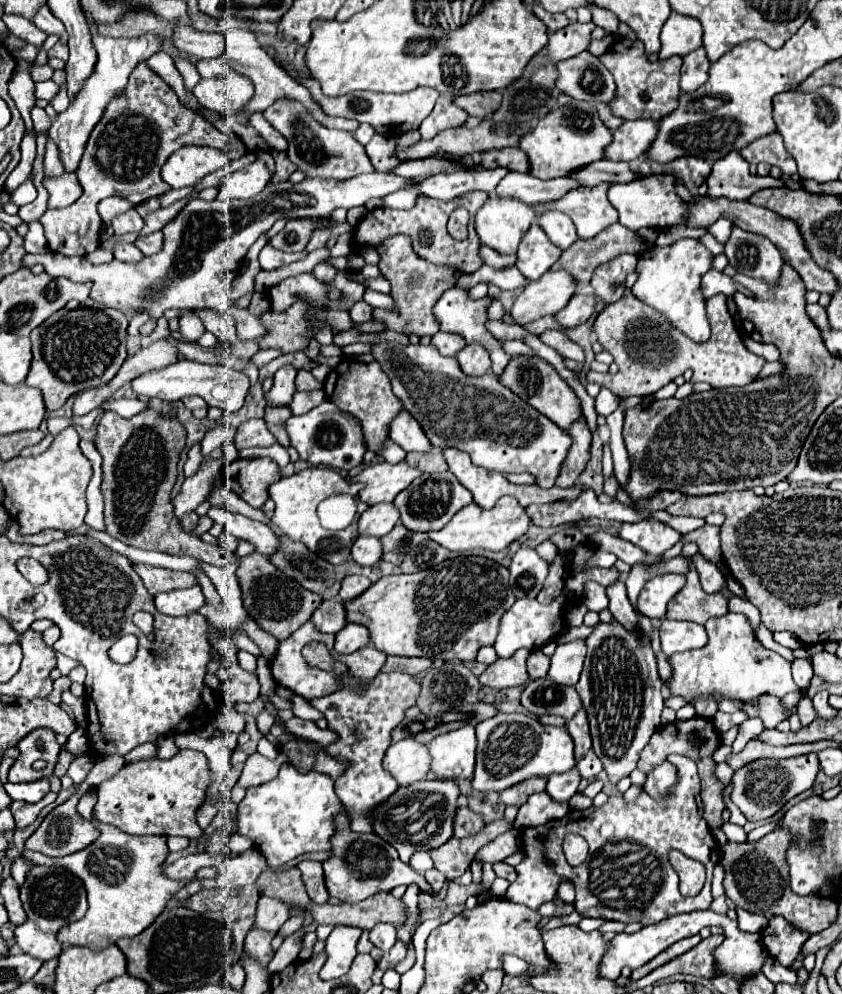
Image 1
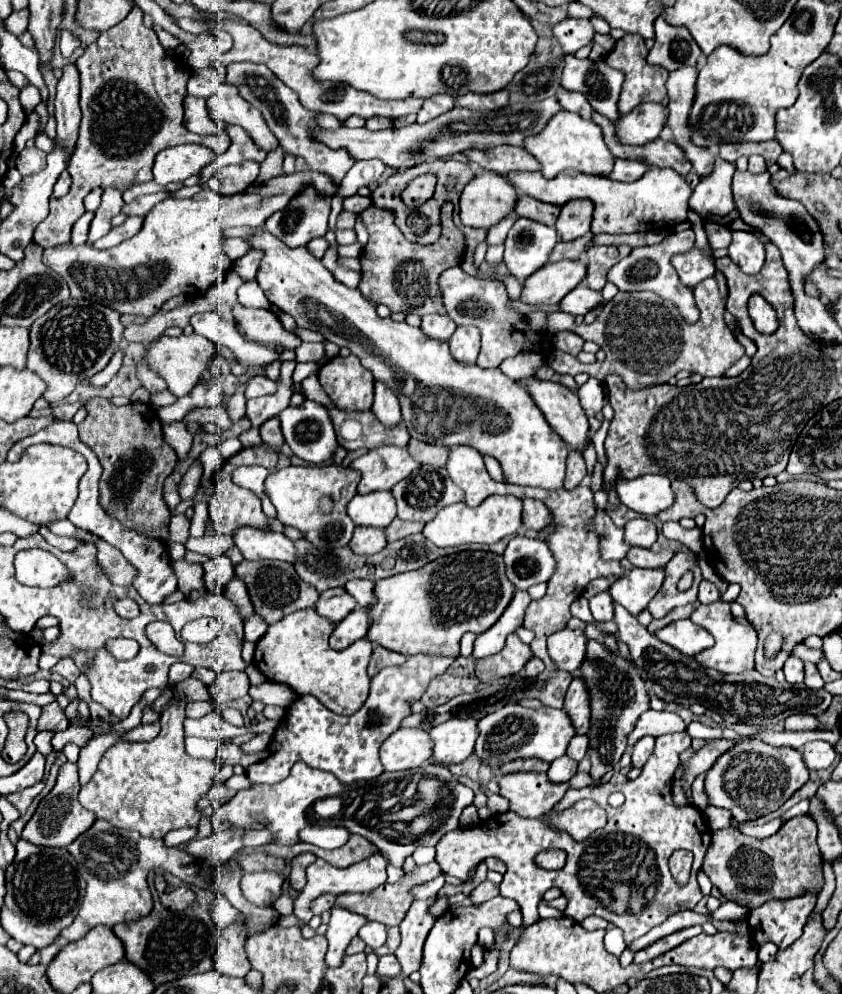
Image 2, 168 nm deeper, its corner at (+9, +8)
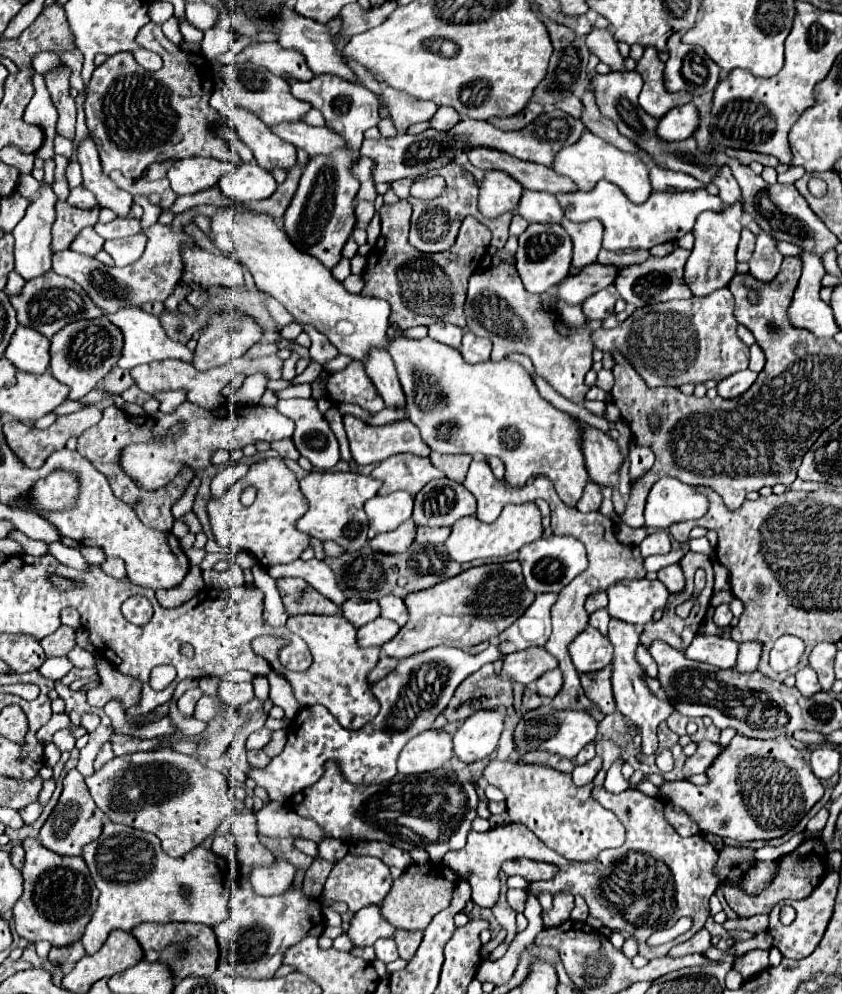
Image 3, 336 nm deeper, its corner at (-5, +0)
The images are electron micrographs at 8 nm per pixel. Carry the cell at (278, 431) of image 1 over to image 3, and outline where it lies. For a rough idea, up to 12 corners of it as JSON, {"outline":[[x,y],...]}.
{"outline":[[290,438],[274,442],[282,458],[298,460],[300,454]]}

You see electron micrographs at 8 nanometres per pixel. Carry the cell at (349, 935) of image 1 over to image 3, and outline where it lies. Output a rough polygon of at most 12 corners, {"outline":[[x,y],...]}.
{"outline":[[380,906],[362,908],[350,922],[354,946],[372,946],[396,928]]}

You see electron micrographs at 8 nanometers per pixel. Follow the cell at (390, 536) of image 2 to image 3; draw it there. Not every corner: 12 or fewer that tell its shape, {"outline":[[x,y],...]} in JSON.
{"outline":[[418,528],[416,542],[444,542],[450,528]]}

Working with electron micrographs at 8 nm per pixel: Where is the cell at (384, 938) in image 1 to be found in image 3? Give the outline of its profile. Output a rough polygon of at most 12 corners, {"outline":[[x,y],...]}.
{"outline":[[382,938],[374,944],[376,958],[384,964],[398,958],[394,938]]}

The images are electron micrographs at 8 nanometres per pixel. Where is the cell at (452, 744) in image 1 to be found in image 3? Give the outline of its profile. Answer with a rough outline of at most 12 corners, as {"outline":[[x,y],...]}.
{"outline":[[478,710],[454,734],[462,762],[486,758],[504,730],[504,714]]}

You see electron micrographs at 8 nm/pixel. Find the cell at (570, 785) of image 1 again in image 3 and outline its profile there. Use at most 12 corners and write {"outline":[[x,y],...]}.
{"outline":[[594,756],[590,762],[576,766],[572,772],[574,784],[584,786],[592,782],[602,758]]}

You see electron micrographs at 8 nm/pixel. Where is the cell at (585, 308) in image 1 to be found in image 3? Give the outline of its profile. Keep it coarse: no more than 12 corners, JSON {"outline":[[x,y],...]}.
{"outline":[[600,290],[584,302],[588,320],[614,314],[616,296]]}

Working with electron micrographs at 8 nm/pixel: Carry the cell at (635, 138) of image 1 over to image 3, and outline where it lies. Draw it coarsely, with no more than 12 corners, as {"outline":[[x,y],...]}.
{"outline":[[696,104],[672,108],[656,134],[666,142],[686,140],[698,130]]}

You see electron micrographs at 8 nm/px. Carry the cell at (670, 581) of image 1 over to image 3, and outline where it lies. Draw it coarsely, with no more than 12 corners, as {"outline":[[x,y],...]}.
{"outline":[[628,580],[608,586],[608,614],[646,624],[664,608],[660,580]]}

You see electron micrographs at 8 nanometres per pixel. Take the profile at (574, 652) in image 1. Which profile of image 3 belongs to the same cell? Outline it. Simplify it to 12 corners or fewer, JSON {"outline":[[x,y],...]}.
{"outline":[[586,626],[568,646],[580,674],[602,670],[614,648]]}

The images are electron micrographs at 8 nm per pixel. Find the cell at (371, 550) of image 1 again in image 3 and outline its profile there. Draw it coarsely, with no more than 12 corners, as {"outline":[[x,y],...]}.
{"outline":[[410,520],[398,530],[372,538],[370,548],[400,554],[410,548],[416,524]]}

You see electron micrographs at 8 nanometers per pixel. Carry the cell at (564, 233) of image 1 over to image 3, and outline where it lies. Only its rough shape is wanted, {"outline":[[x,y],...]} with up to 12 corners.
{"outline":[[524,190],[518,212],[528,222],[560,222],[552,194]]}

